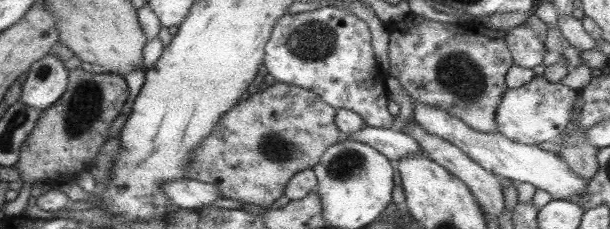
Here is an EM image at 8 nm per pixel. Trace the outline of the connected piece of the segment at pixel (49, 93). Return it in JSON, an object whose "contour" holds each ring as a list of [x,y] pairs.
{"contour":[[[45,56],[29,66],[18,101],[25,107],[51,107],[67,87],[68,70],[58,58]]]}

